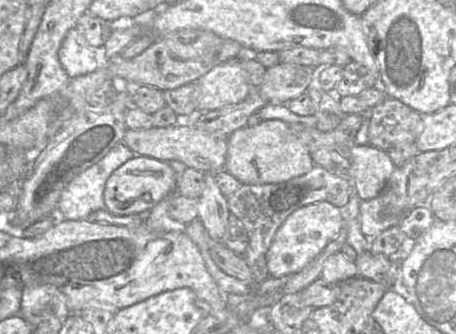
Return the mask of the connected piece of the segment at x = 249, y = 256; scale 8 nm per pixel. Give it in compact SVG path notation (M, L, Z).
M314 165L306 174L285 182L261 185L241 183L239 189L227 198L227 203L230 213L241 221L247 232L249 243L242 257L252 272L253 284L258 285L270 277L266 254L277 230L292 212L320 201L327 201L338 208L344 208L349 198L348 179L331 173L319 165Z

